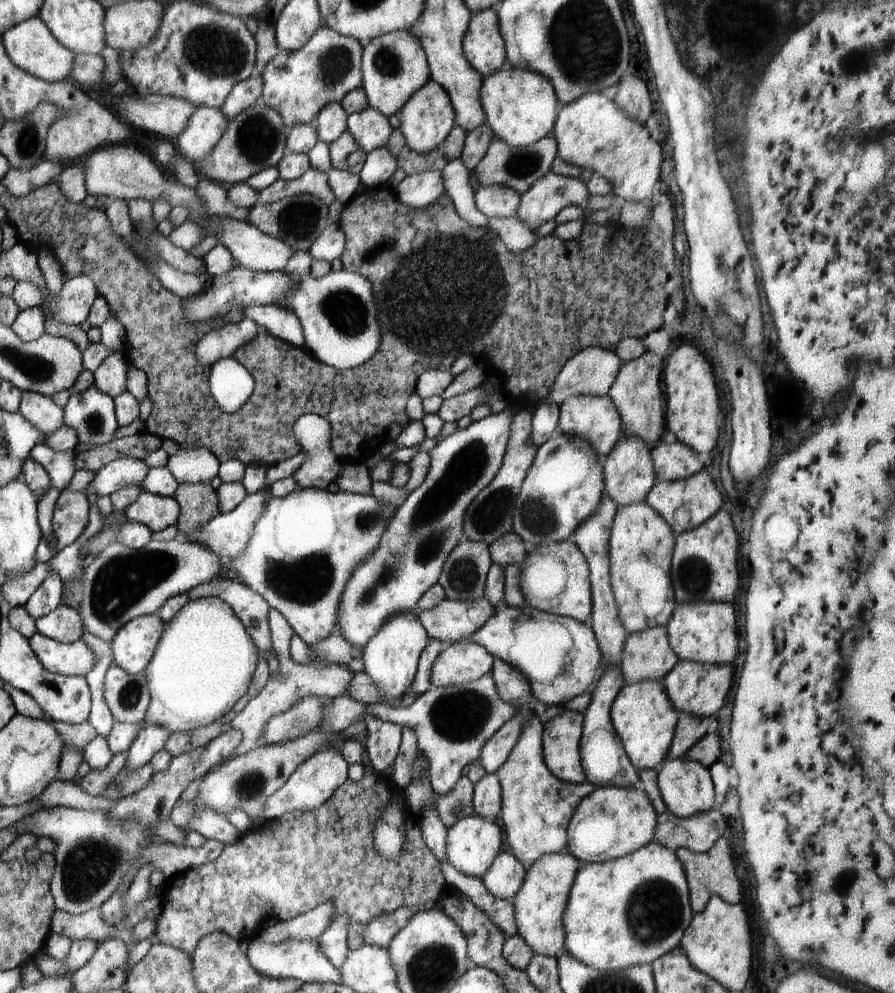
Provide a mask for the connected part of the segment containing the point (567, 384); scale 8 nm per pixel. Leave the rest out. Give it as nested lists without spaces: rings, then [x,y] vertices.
[[[600,347],[584,348],[564,364],[564,368],[560,370],[552,384],[547,402],[560,405],[568,399],[568,396],[606,396],[616,380],[621,363],[615,351]]]

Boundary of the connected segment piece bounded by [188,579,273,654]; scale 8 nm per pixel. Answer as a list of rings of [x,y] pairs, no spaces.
[[[209,580],[188,592],[190,600],[218,597],[232,608],[246,628],[257,649],[264,654],[272,648],[271,630],[268,624],[269,604],[260,594],[246,585],[232,580]]]

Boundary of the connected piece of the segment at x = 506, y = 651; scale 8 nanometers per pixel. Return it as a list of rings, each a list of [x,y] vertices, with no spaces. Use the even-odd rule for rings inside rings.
[[[501,605],[496,614],[472,634],[470,641],[482,644],[493,657],[510,663],[529,680],[533,698],[546,706],[562,706],[584,694],[601,675],[601,652],[593,630],[570,617],[553,615],[523,606]]]

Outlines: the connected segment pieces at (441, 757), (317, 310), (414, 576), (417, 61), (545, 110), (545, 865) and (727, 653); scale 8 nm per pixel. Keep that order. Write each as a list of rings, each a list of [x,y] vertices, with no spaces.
[[[491,674],[482,676],[476,682],[454,686],[434,686],[430,683],[428,690],[408,708],[372,703],[371,710],[374,717],[401,727],[408,726],[416,734],[420,753],[430,764],[430,786],[436,798],[454,790],[464,767],[480,760],[484,744],[517,712],[512,704],[500,698]]]
[[[237,264],[228,274],[213,276],[210,287],[203,294],[182,299],[184,314],[192,322],[210,322],[219,314],[224,316],[232,308],[255,305],[284,306],[292,312],[302,327],[306,352],[314,352],[318,360],[340,370],[348,370],[366,362],[376,354],[382,342],[372,283],[368,278],[344,268],[331,270],[322,278],[308,274],[294,284],[284,271],[254,272]]]
[[[507,407],[502,412],[490,413],[482,420],[477,420],[464,429],[439,439],[436,446],[428,452],[431,466],[422,484],[415,488],[401,503],[398,512],[390,520],[386,532],[380,538],[380,544],[376,552],[352,572],[342,596],[340,596],[340,608],[336,614],[336,631],[344,636],[346,642],[362,650],[368,640],[380,630],[384,620],[392,618],[398,612],[408,612],[416,608],[417,602],[424,592],[439,582],[446,557],[458,544],[461,536],[461,526],[464,524],[464,512],[468,512],[468,506],[472,500],[482,492],[492,480],[506,454],[508,438],[512,428],[513,412]]]
[[[396,31],[373,38],[363,48],[361,58],[363,84],[361,88],[367,96],[368,104],[387,117],[400,112],[415,92],[430,79],[430,66],[420,44],[411,31]]]
[[[512,67],[510,70],[500,69],[483,79],[480,102],[494,138],[510,146],[524,147],[552,134],[560,100],[547,78],[530,69]]]
[[[569,852],[543,854],[527,869],[524,884],[512,902],[518,934],[524,938],[534,953],[558,957],[565,952],[566,932],[564,932],[562,916],[564,916],[564,909],[568,904],[568,896],[578,869],[577,858]]]
[[[732,603],[678,604],[665,627],[669,643],[679,660],[702,662],[702,664],[731,664],[736,658],[738,638],[736,638],[736,618]]]

